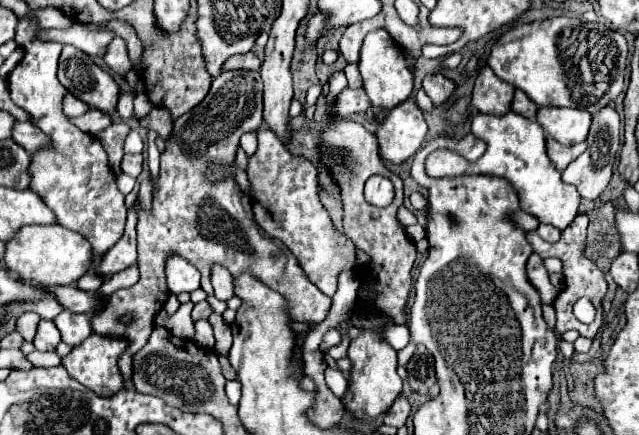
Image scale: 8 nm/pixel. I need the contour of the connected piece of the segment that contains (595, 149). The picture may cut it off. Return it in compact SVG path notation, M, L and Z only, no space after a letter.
M612 107L600 109L594 115L592 129L590 129L588 139L586 139L588 151L584 151L576 161L572 161L572 165L566 167L566 171L562 171L562 179L566 183L574 185L584 199L598 199L600 193L610 183L612 167L614 167L614 159L616 159L616 149L618 149L618 129L620 129L620 117L618 117L618 113Z

